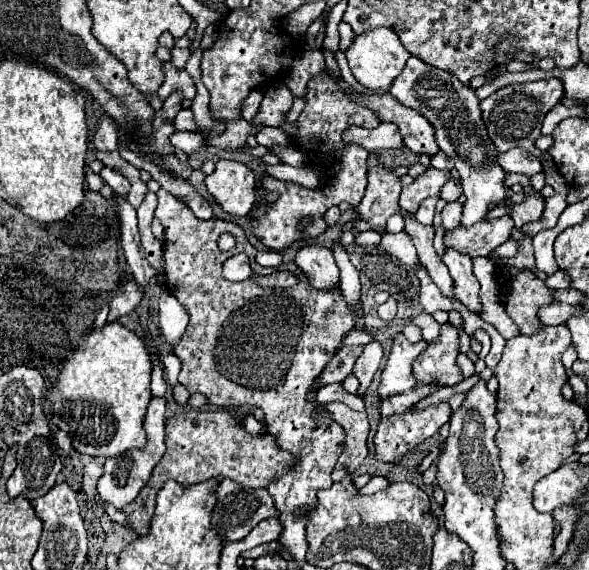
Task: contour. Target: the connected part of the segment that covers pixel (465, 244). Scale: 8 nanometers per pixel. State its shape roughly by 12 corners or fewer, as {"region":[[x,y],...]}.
{"region":[[510,214],[446,232],[444,244],[490,256],[514,230]]}

